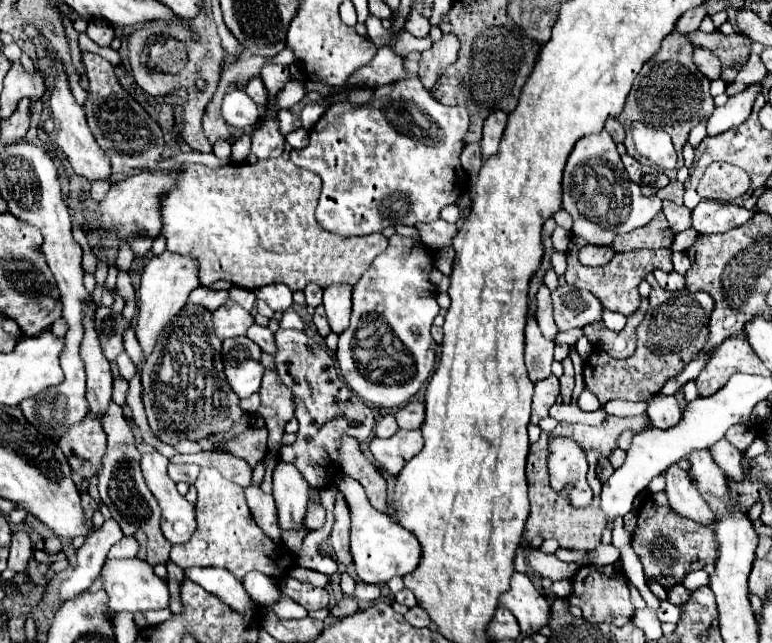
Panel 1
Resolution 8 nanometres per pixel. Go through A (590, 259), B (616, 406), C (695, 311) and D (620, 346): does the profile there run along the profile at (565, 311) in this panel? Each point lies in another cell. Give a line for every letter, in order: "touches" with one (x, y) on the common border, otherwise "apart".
A: apart
B: apart
C: apart
D: touches (592, 322)

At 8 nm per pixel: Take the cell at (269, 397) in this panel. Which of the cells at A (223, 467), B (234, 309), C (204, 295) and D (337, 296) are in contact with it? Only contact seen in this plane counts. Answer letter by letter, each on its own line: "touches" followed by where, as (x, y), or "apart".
A: apart
B: apart
C: apart
D: apart

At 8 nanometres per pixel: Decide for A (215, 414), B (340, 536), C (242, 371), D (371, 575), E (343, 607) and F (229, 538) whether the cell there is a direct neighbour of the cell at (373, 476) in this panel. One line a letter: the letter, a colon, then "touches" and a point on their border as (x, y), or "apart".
A: apart
B: apart
C: apart
D: touches (365, 492)
E: apart
F: apart

